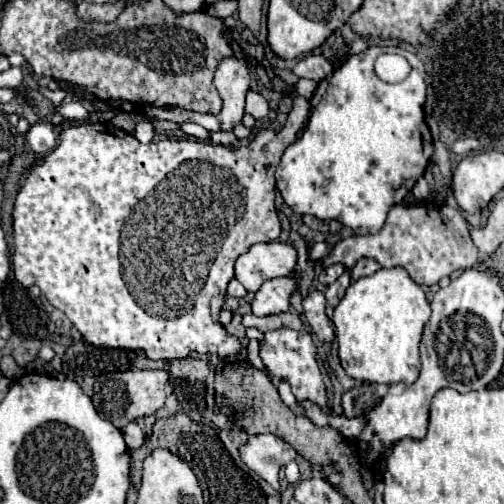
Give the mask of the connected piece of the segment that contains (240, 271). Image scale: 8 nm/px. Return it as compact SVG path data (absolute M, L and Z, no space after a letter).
M258 243L236 261L236 279L247 292L255 293L266 279L286 277L298 261L296 247L290 243Z

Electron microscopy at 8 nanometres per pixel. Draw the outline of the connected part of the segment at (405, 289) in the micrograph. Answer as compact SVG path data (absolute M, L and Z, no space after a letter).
M402 267L380 269L370 277L352 281L344 299L334 309L338 355L348 377L370 383L412 385L420 373L418 345L430 317L430 303L424 291Z

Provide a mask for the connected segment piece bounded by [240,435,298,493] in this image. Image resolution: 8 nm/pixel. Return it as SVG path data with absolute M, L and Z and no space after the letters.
M252 435L246 443L240 445L240 459L264 481L275 486L280 493L278 473L288 461L296 459L296 451L290 443L282 441L276 435Z

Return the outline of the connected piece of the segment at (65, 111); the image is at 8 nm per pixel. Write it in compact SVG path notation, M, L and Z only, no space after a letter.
M71 102L57 108L65 122L84 121L89 115L87 109L80 102Z

